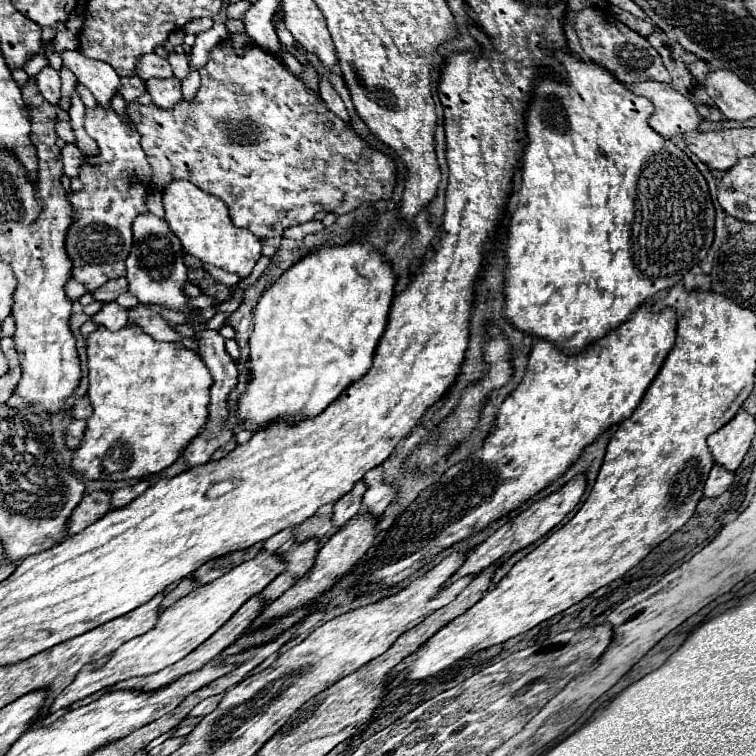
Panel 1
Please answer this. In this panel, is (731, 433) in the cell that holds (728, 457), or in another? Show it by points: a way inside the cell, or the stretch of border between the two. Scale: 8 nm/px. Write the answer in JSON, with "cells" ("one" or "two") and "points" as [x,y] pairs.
{"cells":"one","points":[[729,445]]}

